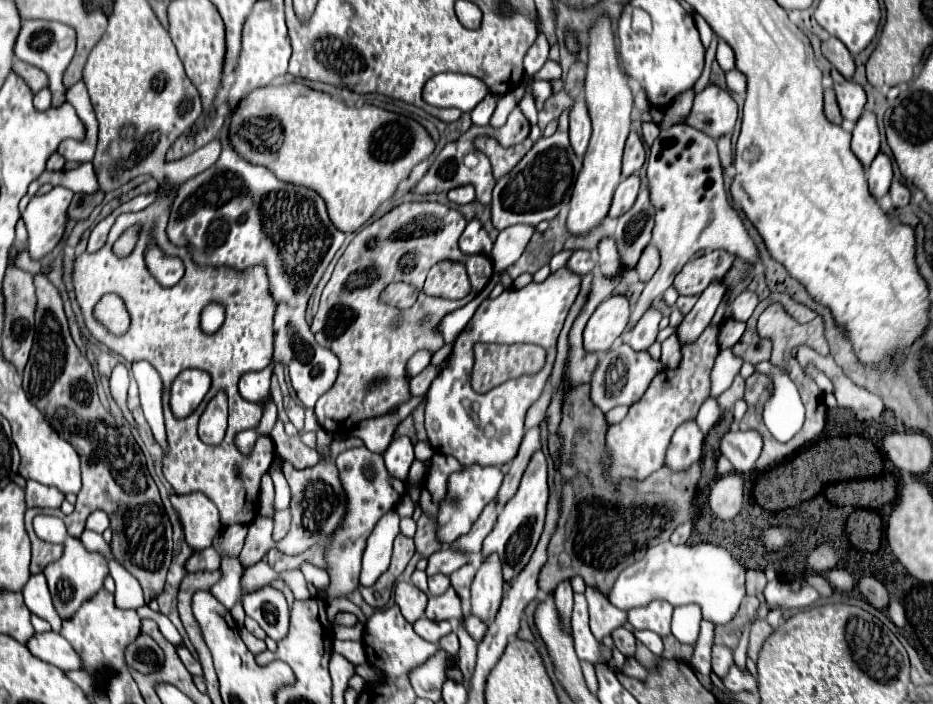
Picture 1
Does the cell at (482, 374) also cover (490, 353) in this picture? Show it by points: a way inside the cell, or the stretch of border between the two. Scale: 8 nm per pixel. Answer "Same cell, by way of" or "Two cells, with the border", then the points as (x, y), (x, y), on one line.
Same cell, by way of (485, 364)

